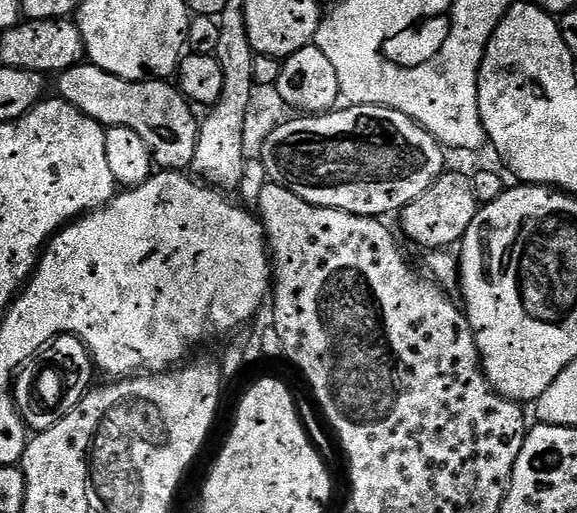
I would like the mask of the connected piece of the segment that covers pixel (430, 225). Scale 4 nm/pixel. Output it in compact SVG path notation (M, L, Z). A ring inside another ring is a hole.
M453 169L447 170L435 183L416 201L412 201L407 207L402 208L402 231L418 247L426 247L427 252L450 249L461 244L462 239L468 233L468 225L472 225L472 217L476 217L479 204L476 201L476 193L472 189L470 175L461 175Z

